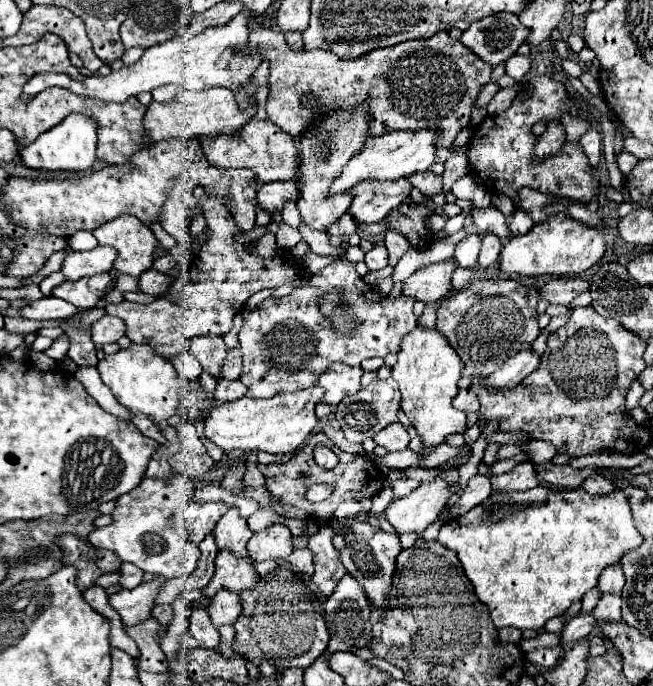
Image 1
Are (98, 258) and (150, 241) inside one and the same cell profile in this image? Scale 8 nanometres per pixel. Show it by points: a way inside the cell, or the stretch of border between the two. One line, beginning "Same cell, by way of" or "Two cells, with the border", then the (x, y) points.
Two cells, with the border (99, 245), (115, 248), (117, 256), (114, 260), (113, 271)

